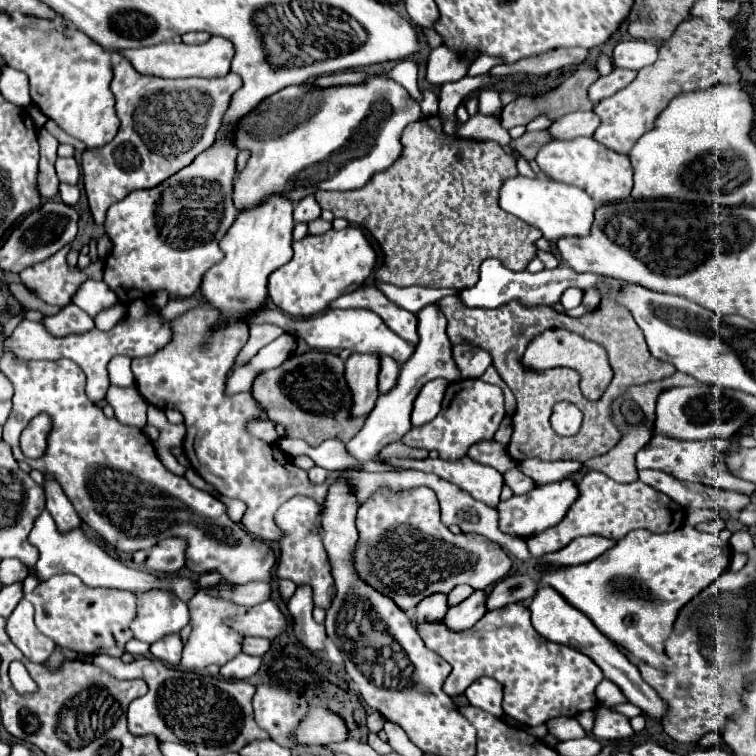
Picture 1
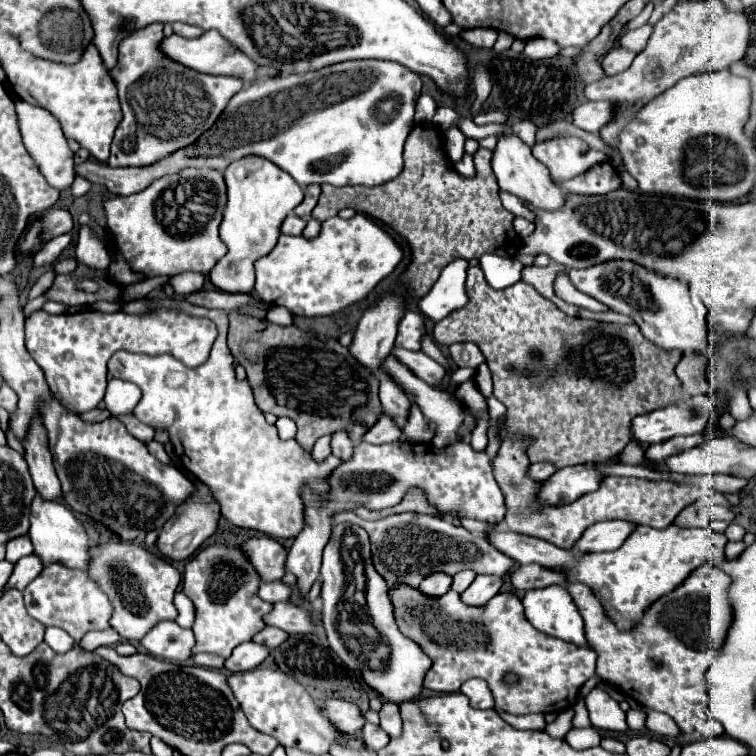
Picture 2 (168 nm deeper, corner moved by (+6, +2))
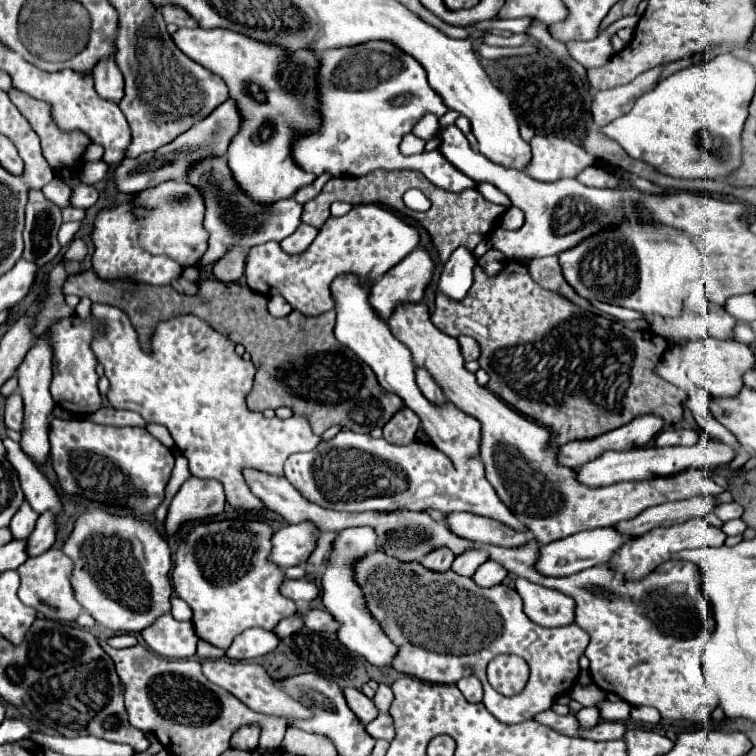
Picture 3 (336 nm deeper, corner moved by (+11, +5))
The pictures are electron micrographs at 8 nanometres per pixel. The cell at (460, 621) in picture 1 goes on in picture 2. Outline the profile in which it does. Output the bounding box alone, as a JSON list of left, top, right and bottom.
[460,576,500,606]

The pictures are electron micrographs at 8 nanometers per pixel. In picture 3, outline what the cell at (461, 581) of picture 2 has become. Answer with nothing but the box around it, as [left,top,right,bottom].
[451,549,489,577]

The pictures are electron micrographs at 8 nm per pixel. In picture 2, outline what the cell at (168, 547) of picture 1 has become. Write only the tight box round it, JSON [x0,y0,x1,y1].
[156,482,220,560]

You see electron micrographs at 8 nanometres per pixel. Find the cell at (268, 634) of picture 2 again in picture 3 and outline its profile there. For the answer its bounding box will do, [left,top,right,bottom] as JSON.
[275,609,307,639]

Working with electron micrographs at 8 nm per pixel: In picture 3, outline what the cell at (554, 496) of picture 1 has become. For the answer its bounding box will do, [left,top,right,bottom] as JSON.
[577,437,735,487]

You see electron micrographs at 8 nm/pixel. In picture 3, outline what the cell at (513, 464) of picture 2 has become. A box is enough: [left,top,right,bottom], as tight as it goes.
[389,303,725,543]

